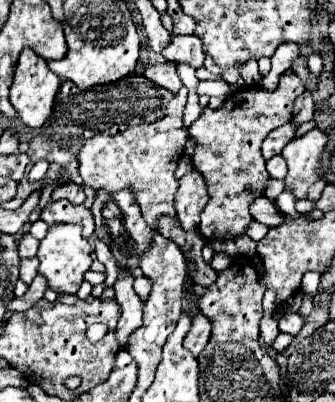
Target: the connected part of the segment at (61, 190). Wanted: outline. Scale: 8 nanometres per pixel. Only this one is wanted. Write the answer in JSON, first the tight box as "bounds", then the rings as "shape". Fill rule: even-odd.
{"bounds":[51,183,85,205],"shape":[[[67,183],[67,185],[61,185],[53,191],[53,197],[51,201],[57,201],[57,199],[67,199],[71,203],[77,203],[81,205],[85,201],[85,193],[83,193],[83,187],[75,185],[75,183]]]}

